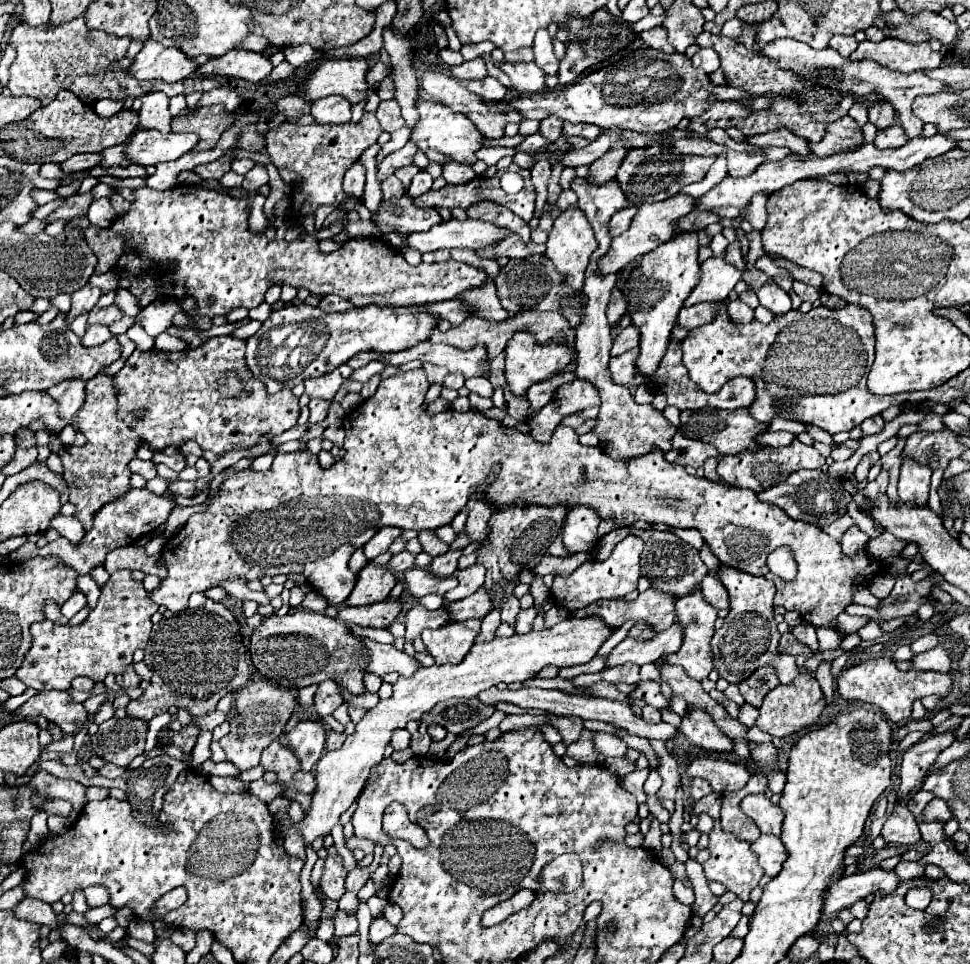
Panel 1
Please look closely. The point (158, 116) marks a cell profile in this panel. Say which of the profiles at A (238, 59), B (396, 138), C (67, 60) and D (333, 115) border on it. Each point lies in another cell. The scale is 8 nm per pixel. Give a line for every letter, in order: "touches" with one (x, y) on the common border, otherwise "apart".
A: apart
B: apart
C: touches (155, 91)
D: apart

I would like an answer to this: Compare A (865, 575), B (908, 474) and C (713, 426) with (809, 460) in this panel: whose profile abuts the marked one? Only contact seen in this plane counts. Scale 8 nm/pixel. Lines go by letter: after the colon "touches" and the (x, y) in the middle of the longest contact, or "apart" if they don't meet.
A: touches (739, 487)
B: apart
C: touches (744, 451)

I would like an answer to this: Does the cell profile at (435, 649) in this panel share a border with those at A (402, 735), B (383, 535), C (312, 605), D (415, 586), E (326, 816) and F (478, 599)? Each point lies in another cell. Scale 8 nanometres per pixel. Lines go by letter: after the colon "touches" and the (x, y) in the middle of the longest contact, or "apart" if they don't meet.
A: apart
B: apart
C: apart
D: apart
E: touches (459, 661)
F: touches (466, 620)

